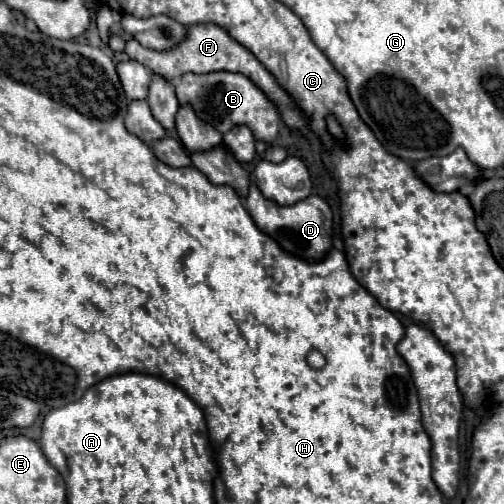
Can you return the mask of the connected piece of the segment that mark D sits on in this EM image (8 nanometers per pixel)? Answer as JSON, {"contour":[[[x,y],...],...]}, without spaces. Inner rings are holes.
{"contour":[[[251,182],[245,202],[247,202],[247,210],[253,218],[253,222],[259,226],[259,230],[263,230],[273,240],[277,240],[287,252],[297,254],[299,258],[305,258],[305,260],[319,260],[331,248],[333,214],[331,214],[329,204],[321,196],[309,196],[309,198],[297,202],[297,204],[281,206],[273,200],[267,200],[259,192],[257,184]]]}

